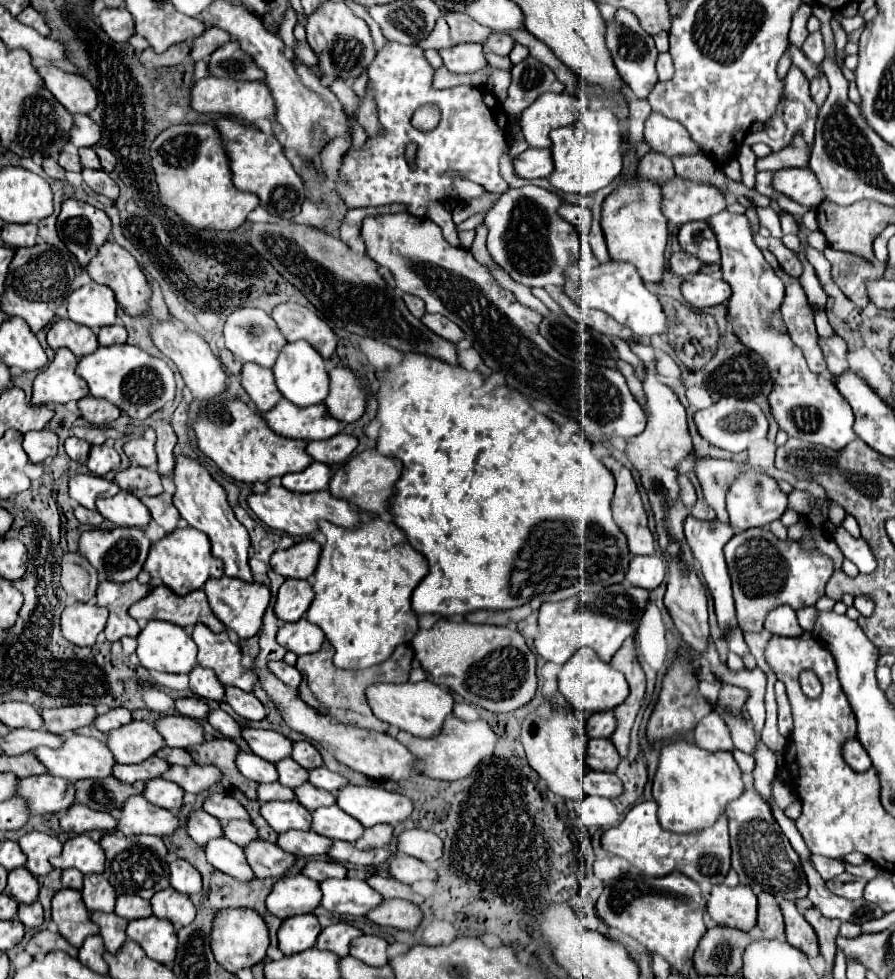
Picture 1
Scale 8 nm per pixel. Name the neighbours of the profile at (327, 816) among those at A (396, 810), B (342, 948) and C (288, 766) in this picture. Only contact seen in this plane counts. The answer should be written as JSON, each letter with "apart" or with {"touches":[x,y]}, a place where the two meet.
{"A":{"touches":[351,815]},"B":"apart","C":"apart"}

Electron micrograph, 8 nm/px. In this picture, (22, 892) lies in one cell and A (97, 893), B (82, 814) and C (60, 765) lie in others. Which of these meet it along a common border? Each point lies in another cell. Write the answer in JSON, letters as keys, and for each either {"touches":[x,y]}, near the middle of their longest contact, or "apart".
{"A":"apart","B":"apart","C":"apart"}

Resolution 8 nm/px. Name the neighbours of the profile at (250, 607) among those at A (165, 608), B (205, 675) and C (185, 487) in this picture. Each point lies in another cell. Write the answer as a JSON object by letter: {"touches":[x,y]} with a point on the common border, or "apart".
{"A":{"touches":[212,610]},"B":"apart","C":{"touches":[238,577]}}

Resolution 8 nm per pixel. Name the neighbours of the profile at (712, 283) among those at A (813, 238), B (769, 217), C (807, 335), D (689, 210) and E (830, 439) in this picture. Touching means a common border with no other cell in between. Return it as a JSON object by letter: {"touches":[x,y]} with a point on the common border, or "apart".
{"A":"apart","B":"apart","C":"apart","D":"apart","E":{"touches":[729,286]}}

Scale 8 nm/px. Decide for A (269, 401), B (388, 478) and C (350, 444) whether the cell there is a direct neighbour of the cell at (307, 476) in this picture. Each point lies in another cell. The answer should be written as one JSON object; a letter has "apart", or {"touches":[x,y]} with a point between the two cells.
{"A":"apart","B":{"touches":[330,478]},"C":{"touches":[323,463]}}

